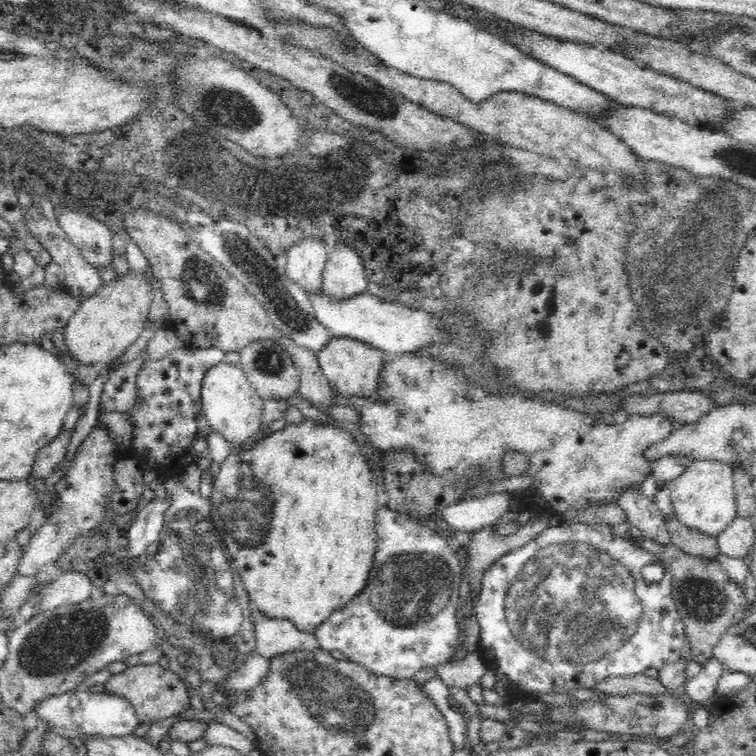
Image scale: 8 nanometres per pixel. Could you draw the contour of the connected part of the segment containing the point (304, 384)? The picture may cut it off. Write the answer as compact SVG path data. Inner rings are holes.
M284 335L275 342L282 347L286 354L290 355L296 369L299 370L301 396L315 404L332 406L332 391L330 391L332 386L323 375L314 354L310 354L306 348L299 346L294 340Z

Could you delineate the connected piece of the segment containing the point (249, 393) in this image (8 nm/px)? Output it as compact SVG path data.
M220 362L206 370L202 377L202 412L212 429L222 433L234 449L254 442L262 434L261 408L263 399L251 386L248 377L239 365Z

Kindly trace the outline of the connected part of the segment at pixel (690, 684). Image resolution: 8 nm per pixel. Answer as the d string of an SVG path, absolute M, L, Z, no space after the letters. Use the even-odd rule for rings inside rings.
M712 657L703 664L702 669L696 676L686 680L686 695L688 700L695 700L698 706L703 700L706 700L715 692L717 684L726 670L724 662L718 661L718 658Z

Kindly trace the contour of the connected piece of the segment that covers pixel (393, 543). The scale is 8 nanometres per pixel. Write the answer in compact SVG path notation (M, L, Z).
M381 507L378 510L375 522L375 531L377 536L377 545L374 549L374 558L370 567L365 587L360 590L346 606L334 609L326 620L323 620L318 626L313 628L311 635L318 641L318 644L327 651L340 650L346 658L353 663L362 665L366 670L378 676L387 676L394 679L414 679L415 672L422 667L438 666L452 660L455 644L457 641L459 626L455 612L459 605L459 591L461 580L464 575L464 567L460 551L453 544L438 532L433 525L418 523L403 514L394 514L391 510Z

